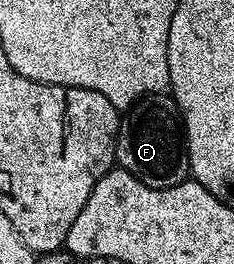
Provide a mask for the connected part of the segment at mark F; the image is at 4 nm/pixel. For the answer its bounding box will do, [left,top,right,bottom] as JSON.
[115,94,191,189]

